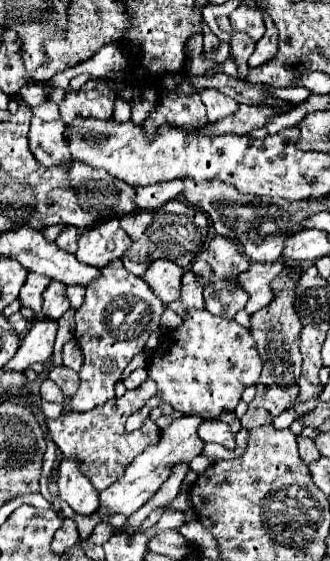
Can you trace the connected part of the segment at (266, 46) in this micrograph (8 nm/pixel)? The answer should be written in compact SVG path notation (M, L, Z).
M265 16L265 36L255 44L255 52L249 58L249 66L261 66L263 62L269 62L277 54L277 30L269 16Z

